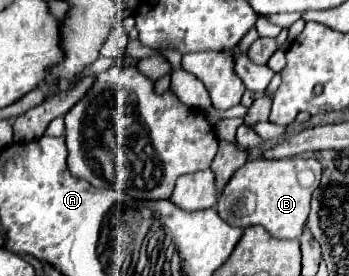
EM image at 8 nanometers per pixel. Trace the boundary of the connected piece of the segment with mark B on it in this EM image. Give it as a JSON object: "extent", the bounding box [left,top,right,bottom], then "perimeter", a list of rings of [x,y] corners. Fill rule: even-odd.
{"extent":[218,158,322,238],"perimeter":[[[316,158],[248,160],[238,172],[232,174],[230,182],[224,186],[218,198],[218,212],[232,226],[248,228],[260,224],[276,238],[300,238],[308,220],[312,192],[320,186],[320,176],[322,176],[322,166]],[[234,192],[254,192],[258,196],[256,212],[248,216],[236,216],[228,202],[228,196],[234,196]]]}

